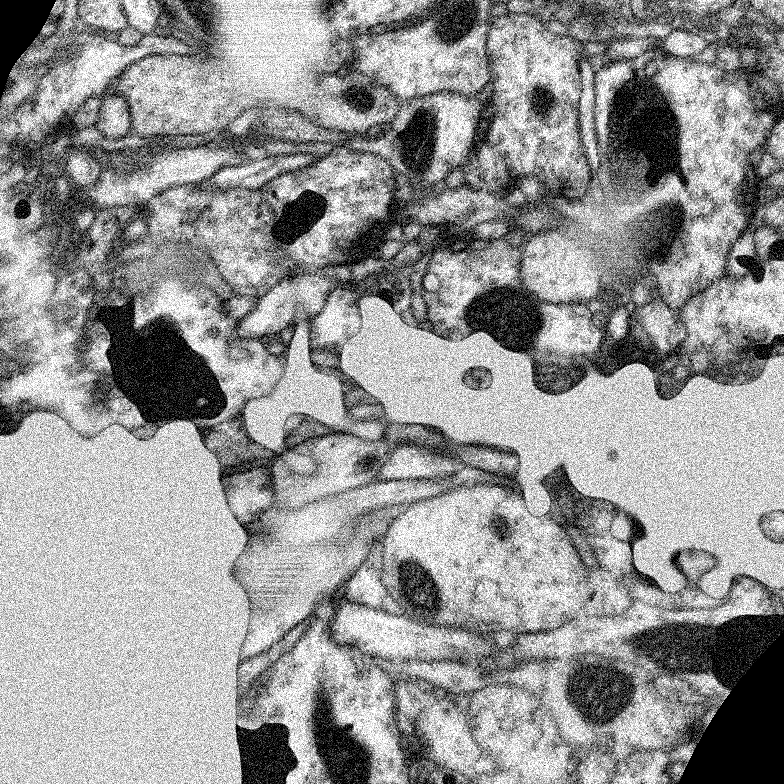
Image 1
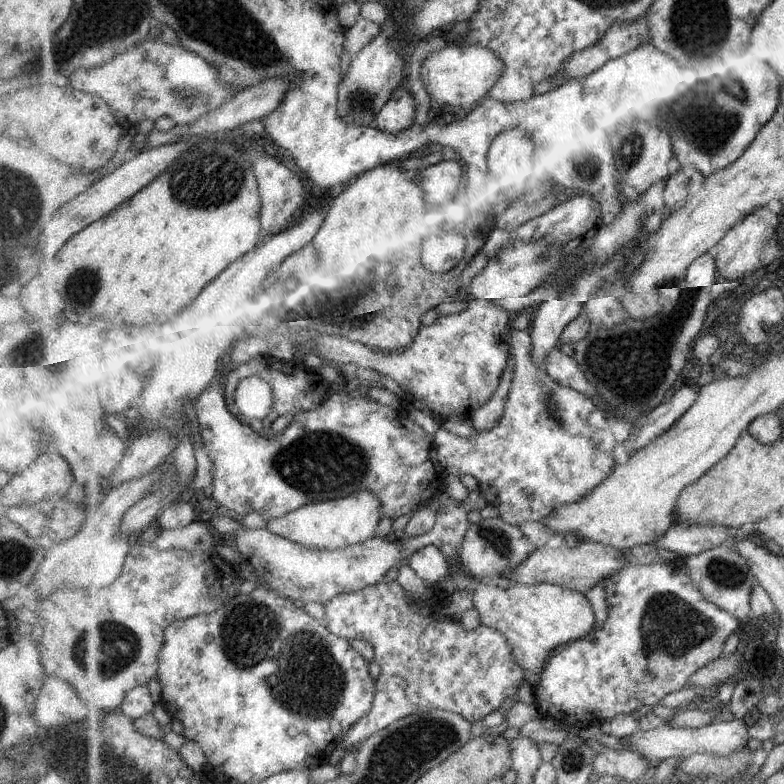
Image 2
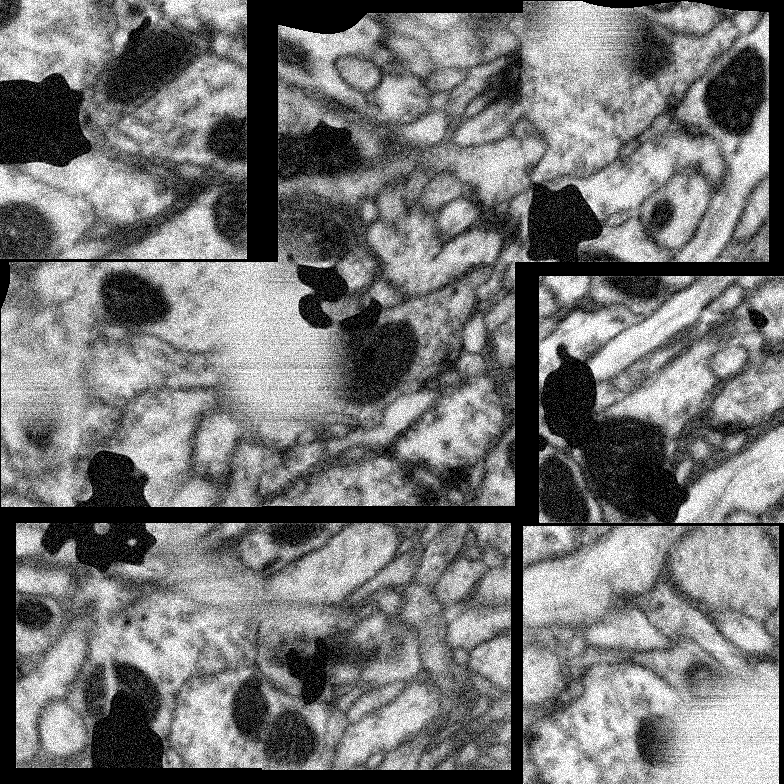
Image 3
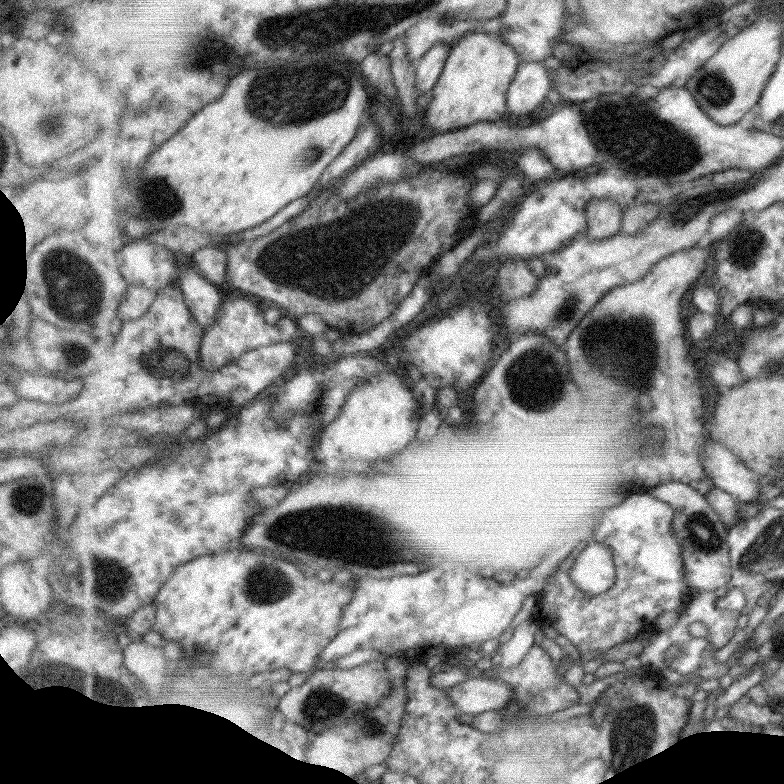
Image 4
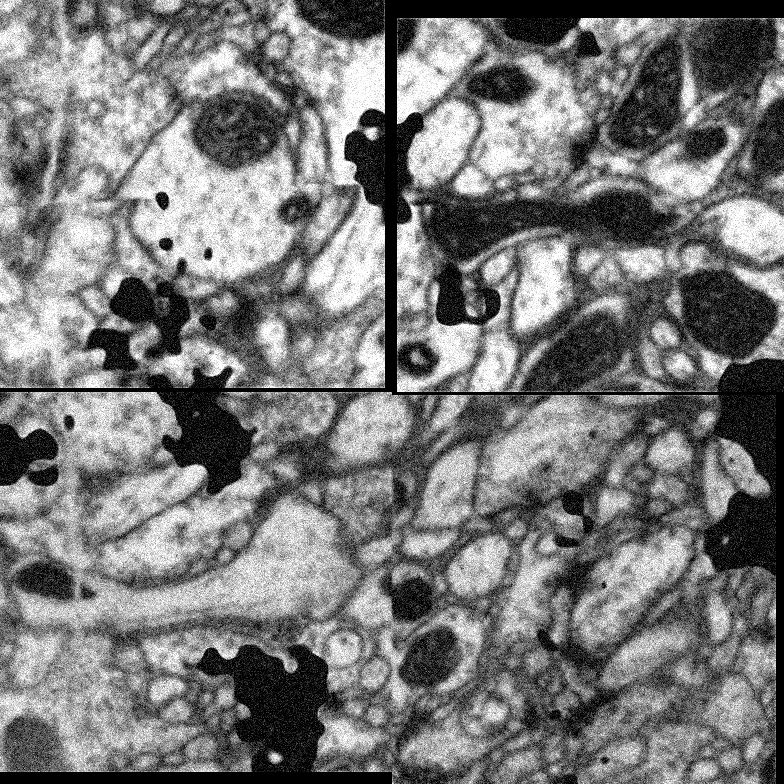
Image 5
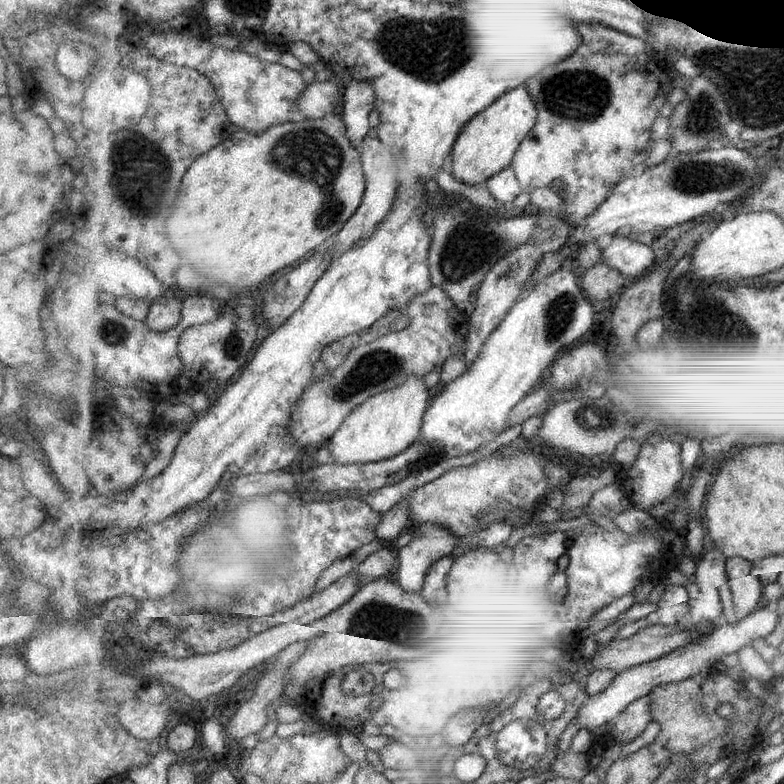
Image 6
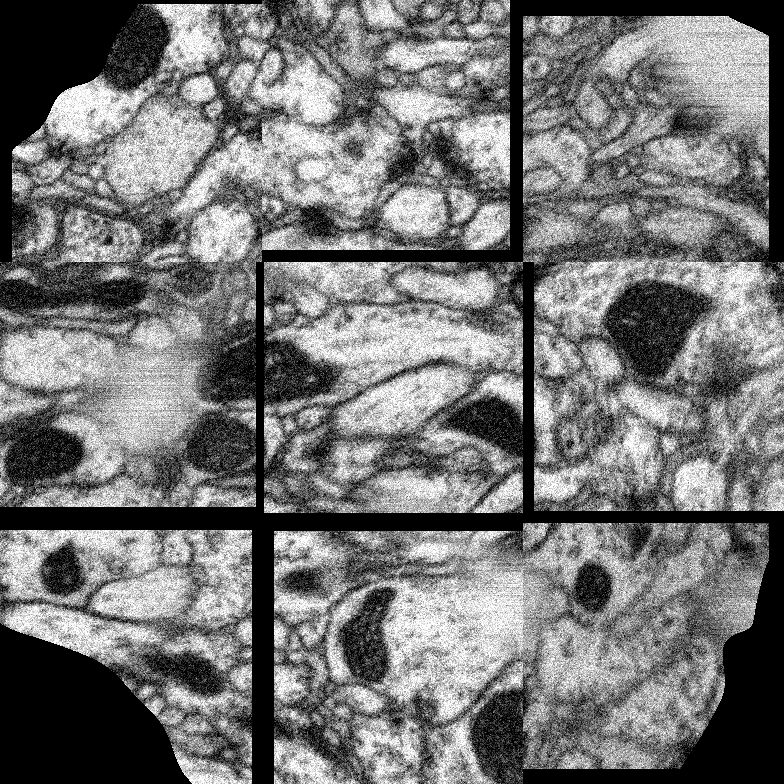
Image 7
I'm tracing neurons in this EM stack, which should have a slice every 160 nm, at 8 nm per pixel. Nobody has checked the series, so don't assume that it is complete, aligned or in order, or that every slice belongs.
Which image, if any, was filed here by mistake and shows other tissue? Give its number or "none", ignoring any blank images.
none

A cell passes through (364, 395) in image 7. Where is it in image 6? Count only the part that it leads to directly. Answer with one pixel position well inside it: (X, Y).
(387, 426)

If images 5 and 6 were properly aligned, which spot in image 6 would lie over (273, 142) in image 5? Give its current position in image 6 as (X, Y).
(334, 173)

